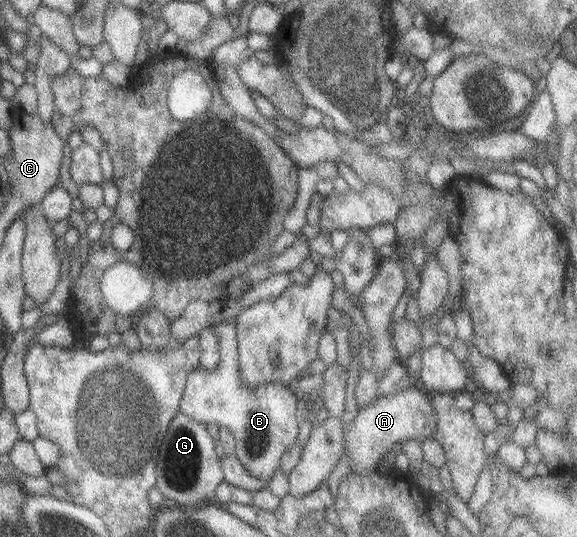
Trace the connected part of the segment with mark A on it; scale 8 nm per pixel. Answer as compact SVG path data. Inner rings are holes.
M410 386L396 394L377 396L365 407L359 407L353 419L343 427L342 446L348 459L347 474L376 471L380 459L391 453L390 448L406 439L431 438L435 418L429 403L430 393L420 386Z

